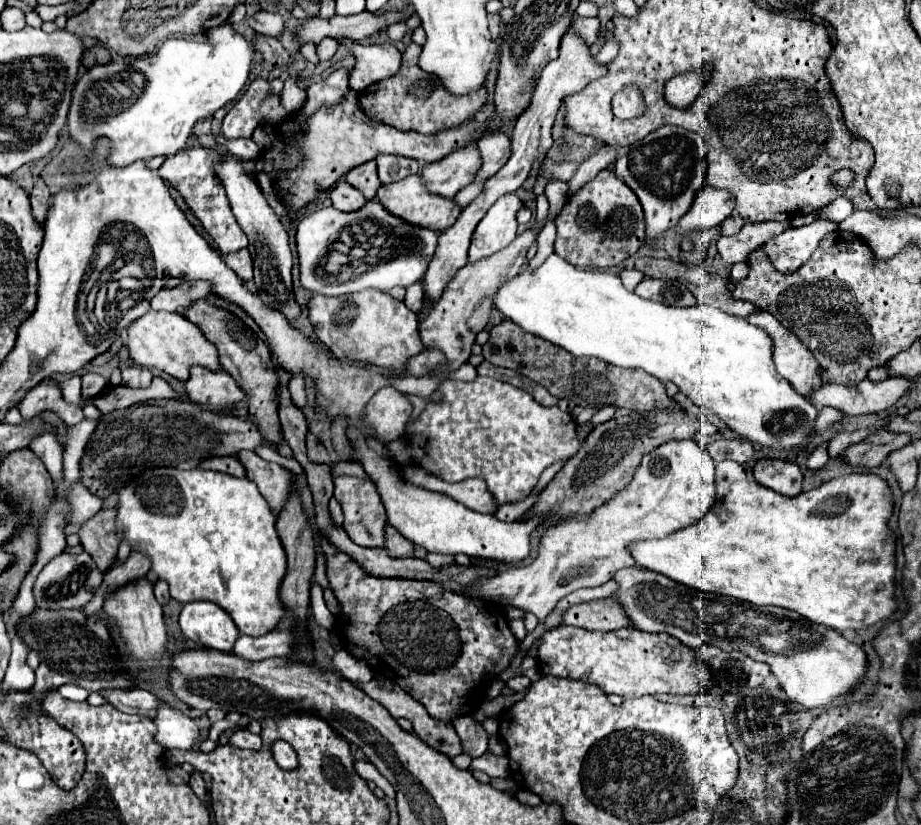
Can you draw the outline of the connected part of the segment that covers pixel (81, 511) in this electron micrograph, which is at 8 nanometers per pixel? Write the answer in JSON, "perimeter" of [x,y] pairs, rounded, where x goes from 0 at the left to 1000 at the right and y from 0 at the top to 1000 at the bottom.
{"perimeter":[[[87,584],[74,594],[74,606],[78,611],[76,635],[85,635],[85,638],[91,638],[111,616],[111,606],[98,599]]]}

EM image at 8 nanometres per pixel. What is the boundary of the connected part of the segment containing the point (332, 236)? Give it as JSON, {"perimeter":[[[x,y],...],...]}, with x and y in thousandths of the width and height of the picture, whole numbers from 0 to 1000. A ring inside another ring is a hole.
{"perimeter":[[[400,242],[395,252],[380,259],[371,259],[369,255],[363,255],[363,250],[343,252],[326,267],[321,281],[326,344],[332,352],[352,359],[371,359],[400,349],[415,354],[421,354],[428,347],[443,349],[460,335],[473,296],[476,281],[436,269],[421,255],[415,255],[415,247],[410,242]],[[365,293],[380,296],[380,305],[378,320],[374,320],[367,332],[360,332],[352,325],[360,310],[360,301]]]}

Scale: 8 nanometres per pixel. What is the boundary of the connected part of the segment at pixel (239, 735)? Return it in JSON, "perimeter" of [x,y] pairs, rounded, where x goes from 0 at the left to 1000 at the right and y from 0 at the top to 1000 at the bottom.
{"perimeter":[[[258,885],[250,895],[250,902],[258,904],[258,907],[278,909],[280,912],[284,907],[284,895],[278,892],[278,890],[274,890],[274,887],[269,887],[269,885]]]}

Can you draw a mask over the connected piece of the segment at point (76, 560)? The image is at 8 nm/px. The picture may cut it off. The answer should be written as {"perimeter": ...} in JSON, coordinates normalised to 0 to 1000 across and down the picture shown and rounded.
{"perimeter":[[[67,669],[59,679],[54,679],[48,686],[48,691],[41,696],[41,703],[37,708],[39,735],[48,737],[48,739],[52,739],[52,737],[56,737],[56,739],[89,737],[89,735],[93,735],[93,730],[98,730],[98,725],[102,722],[102,715],[106,715],[106,708],[111,708],[111,701],[113,701],[113,696],[106,691],[106,686],[102,686],[102,679],[98,676],[98,672]]]}

